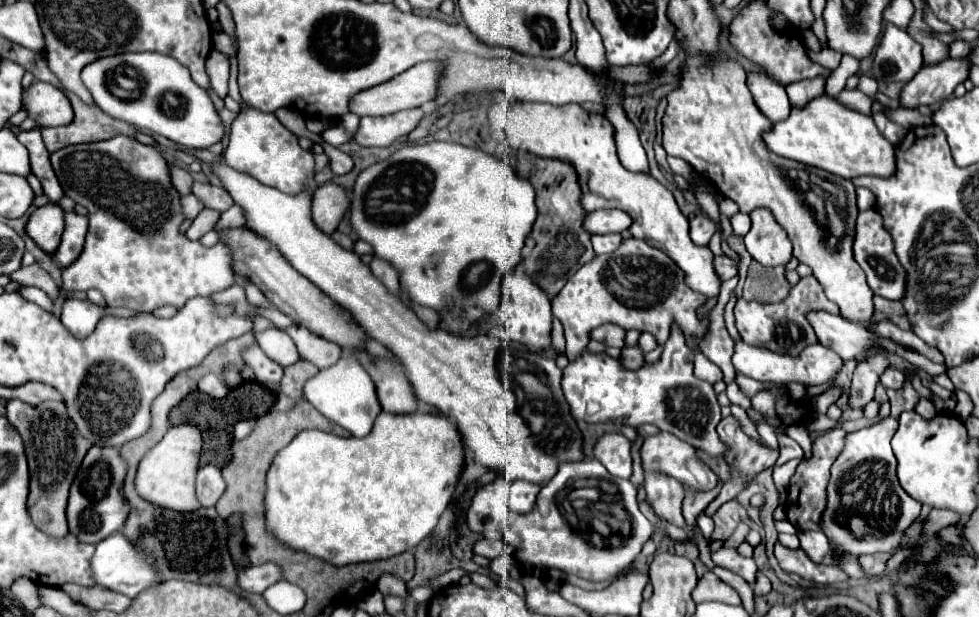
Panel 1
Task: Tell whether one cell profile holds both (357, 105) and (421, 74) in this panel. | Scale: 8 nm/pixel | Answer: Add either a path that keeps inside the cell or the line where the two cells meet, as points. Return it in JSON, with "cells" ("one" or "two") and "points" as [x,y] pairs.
{"cells":"one","points":[[388,93]]}

